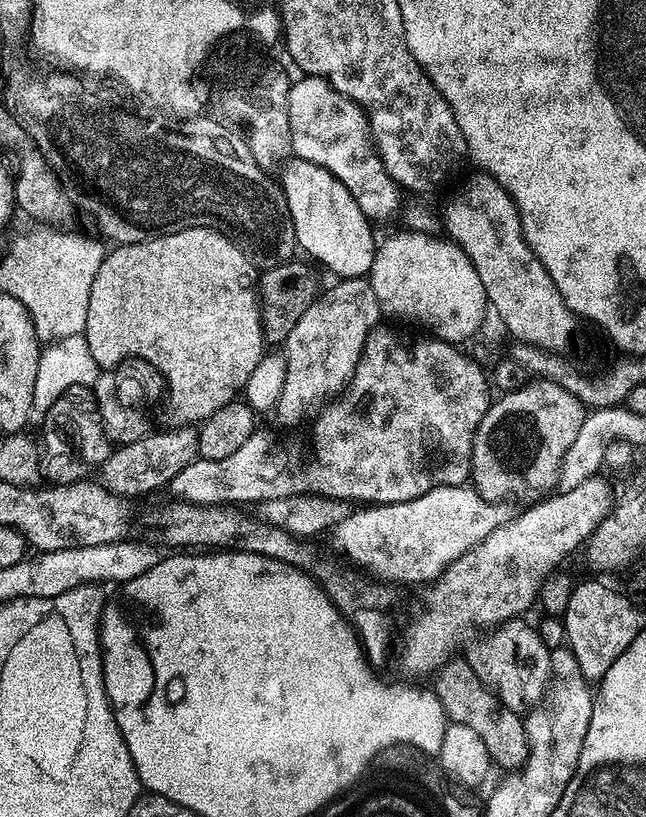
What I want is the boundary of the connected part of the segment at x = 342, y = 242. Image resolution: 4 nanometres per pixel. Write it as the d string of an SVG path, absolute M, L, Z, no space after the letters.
M288 158L283 161L283 168L282 187L286 206L290 210L299 251L301 253L309 252L313 256L313 258L311 257L313 261L318 260L322 267L329 268L333 272L333 277L345 280L355 276L367 277L372 271L378 240L377 237L372 237L373 221L369 220L366 214L362 214L362 210L358 206L358 202L354 202L350 190L346 190L346 186L342 182L338 182L338 178L334 178L334 174L330 174L330 170L326 170L322 166L314 166L314 162Z

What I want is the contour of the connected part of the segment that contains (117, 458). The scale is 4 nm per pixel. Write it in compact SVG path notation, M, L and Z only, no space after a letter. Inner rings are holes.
M182 424L172 432L148 432L132 443L119 445L100 466L100 482L116 496L133 498L167 487L190 462L199 459L198 430Z

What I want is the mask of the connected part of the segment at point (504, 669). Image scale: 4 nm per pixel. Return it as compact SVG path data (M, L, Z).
M517 618L498 624L481 638L477 644L467 645L466 659L474 674L488 689L500 700L505 708L517 714L527 714L544 699L544 692L548 689L548 678L552 675L550 670L550 649L544 644L539 631L527 624L527 619Z

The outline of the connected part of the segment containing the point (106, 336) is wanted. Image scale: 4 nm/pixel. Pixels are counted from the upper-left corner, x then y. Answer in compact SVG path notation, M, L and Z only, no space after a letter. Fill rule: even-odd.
M193 226L171 232L165 236L152 236L137 244L121 244L113 247L98 266L98 274L94 274L94 286L90 286L90 306L86 306L86 326L82 333L84 341L90 346L90 354L94 354L94 362L101 370L116 368L124 360L137 359L152 365L157 373L168 383L168 400L172 408L188 422L202 422L210 418L219 408L237 399L245 382L254 374L254 368L266 351L264 339L264 321L260 318L260 297L258 295L258 268L251 256L246 255L229 236L223 236L214 228Z

